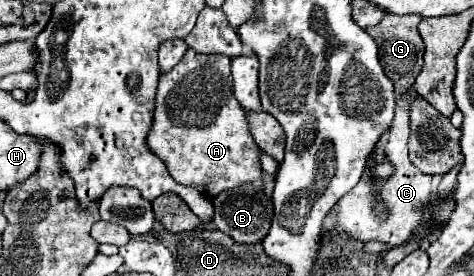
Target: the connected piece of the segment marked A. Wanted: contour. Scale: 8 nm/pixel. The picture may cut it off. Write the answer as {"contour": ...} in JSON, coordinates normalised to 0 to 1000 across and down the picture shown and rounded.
{"contour":[[[397,181],[380,232],[338,275],[312,536],[342,572],[371,659],[409,674],[435,710],[511,667],[553,681],[549,536],[527,493],[519,406],[489,348],[485,210]]]}

